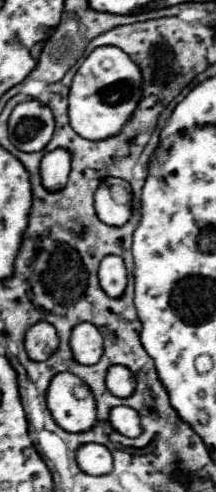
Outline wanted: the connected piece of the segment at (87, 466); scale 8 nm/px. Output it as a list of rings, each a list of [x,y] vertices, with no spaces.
[[[88,443],[82,445],[76,453],[78,465],[88,475],[106,475],[114,467],[114,459],[110,457],[110,451],[104,445]]]

